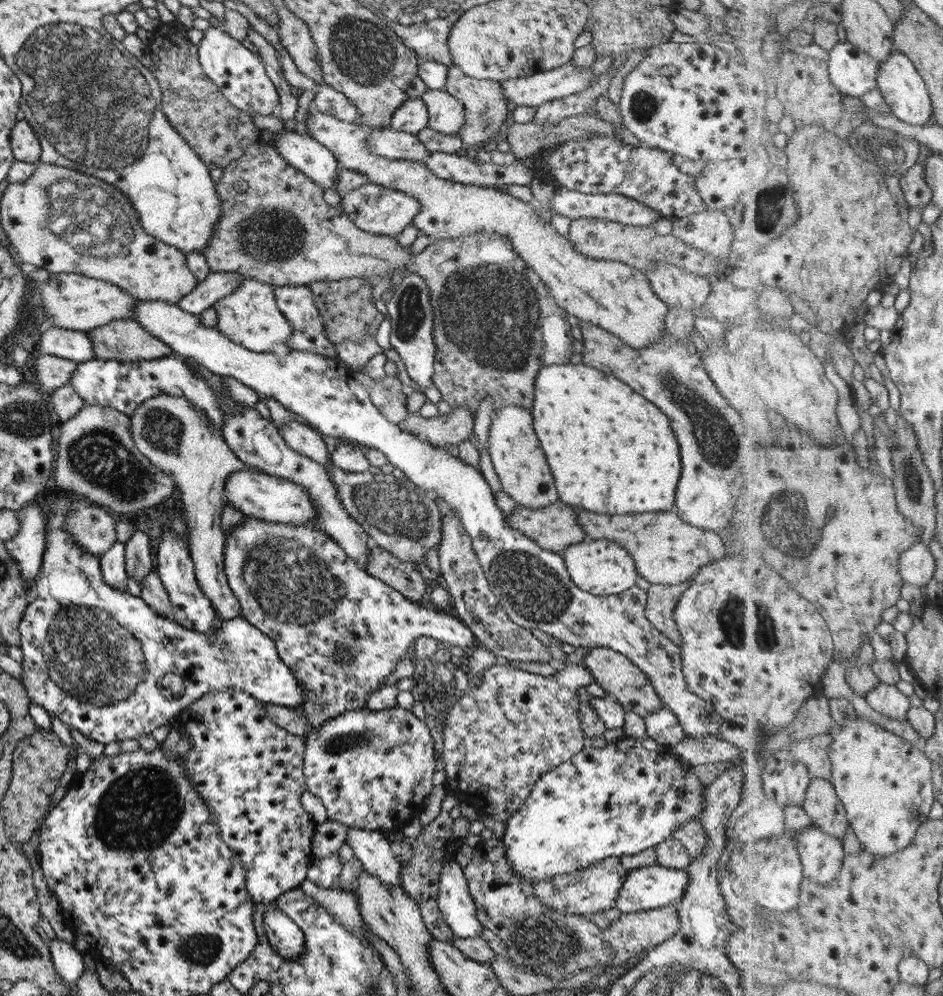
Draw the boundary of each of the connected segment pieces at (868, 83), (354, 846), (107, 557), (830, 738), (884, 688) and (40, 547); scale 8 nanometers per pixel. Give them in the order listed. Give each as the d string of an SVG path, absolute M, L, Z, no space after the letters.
M849 41L838 43L829 51L827 64L830 81L845 99L853 96L859 100L867 100L869 94L877 92L877 76L880 73L881 62L861 47Z
M349 827L344 842L349 844L359 867L378 878L387 887L401 887L401 864L391 852L387 842L377 831Z
M115 541L113 546L103 554L97 554L101 577L115 591L126 590L126 573L124 568L124 544Z
M834 733L813 735L806 740L795 741L789 748L810 770L811 776L820 779L831 779L833 763L830 757L830 748L834 743Z
M879 683L868 692L866 702L873 711L892 719L906 719L907 712L912 706L909 698L900 692L895 685Z
M31 500L17 510L18 531L4 541L9 557L17 563L20 578L31 586L36 580L45 548L46 519L38 501Z

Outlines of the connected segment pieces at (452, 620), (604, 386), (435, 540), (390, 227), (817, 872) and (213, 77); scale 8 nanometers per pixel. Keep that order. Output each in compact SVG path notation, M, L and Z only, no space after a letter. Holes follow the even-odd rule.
M245 517L244 521L237 525L228 537L224 538L224 576L226 584L230 592L235 596L240 608L240 616L251 624L261 634L265 634L271 641L273 641L278 657L282 663L291 671L291 674L300 683L300 687L304 690L305 702L303 702L303 711L305 711L305 719L309 724L309 729L312 734L315 734L320 729L320 726L325 721L333 719L343 712L349 710L360 710L365 708L366 699L370 690L376 691L380 686L380 681L385 680L393 669L395 664L401 656L405 656L409 652L409 648L413 646L415 640L420 637L427 637L427 639L434 639L437 642L448 643L452 646L457 646L461 649L471 647L473 643L473 634L467 627L465 627L459 619L450 612L439 612L439 610L426 610L420 608L417 603L406 600L399 592L386 586L381 580L367 575L362 568L360 568L353 560L347 558L347 555L341 550L341 547L325 532L321 532L313 525L294 525L291 523L277 523L265 522L261 519L253 517ZM334 656L340 656L340 661L334 661Z
M582 362L541 367L535 376L534 386L533 408L530 410L530 413L533 414L533 430L541 442L541 448L543 448L545 458L547 458L546 463L551 468L550 473L555 478L555 488L557 488L557 496L561 502L571 504L575 508L585 508L589 512L601 512L601 514L663 512L663 510L669 510L673 506L675 484L679 480L679 450L677 450L677 442L673 438L673 432L669 428L669 420L651 402L647 402L643 396L635 394L629 386L615 380L613 376L605 376L604 372L591 368Z
M335 465L332 466L331 476L342 507L363 529L370 542L390 552L399 562L415 564L425 571L423 554L428 548L438 548L441 538L442 505L405 476L397 479L381 472L352 473Z
M365 183L355 190L342 194L338 204L339 208L342 209L357 229L373 235L389 237L399 235L403 228L411 223L413 216L419 210L419 205L420 202L416 198L404 192L371 183Z
M814 824L798 830L793 836L797 838L805 876L821 885L835 881L843 870L846 859L842 840L827 834Z
M209 25L202 32L202 38L197 45L197 60L211 82L215 83L221 96L227 104L235 106L239 112L270 116L274 108L279 105L278 95L273 84L265 75L263 63L258 54L246 43L231 38L223 32L223 28Z

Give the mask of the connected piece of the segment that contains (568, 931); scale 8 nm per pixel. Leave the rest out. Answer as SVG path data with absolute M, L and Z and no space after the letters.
M493 835L491 839L481 840L472 850L470 860L462 868L462 875L468 885L469 896L474 902L475 916L483 929L489 929L501 940L507 959L536 975L545 975L552 979L568 977L568 974L576 973L576 970L588 969L595 965L608 966L612 954L602 938L603 929L593 923L591 916L586 915L583 919L581 914L565 914L564 911L557 912L543 906L533 894L532 882L523 880L511 870L501 839Z

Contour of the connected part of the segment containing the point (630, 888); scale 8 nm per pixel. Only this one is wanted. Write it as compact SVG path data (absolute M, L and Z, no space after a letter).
M655 864L628 870L619 887L617 898L614 900L614 907L625 914L677 903L684 893L687 881L688 874L684 869L670 869Z

